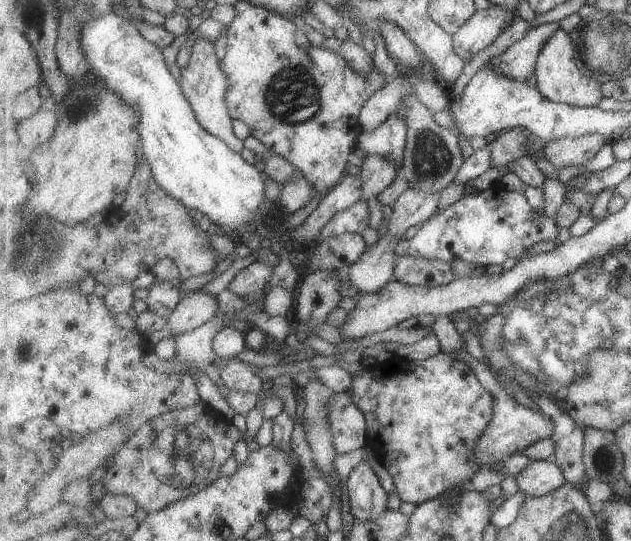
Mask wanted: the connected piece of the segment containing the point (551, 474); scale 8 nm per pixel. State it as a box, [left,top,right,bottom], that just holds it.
[514,460,567,498]

